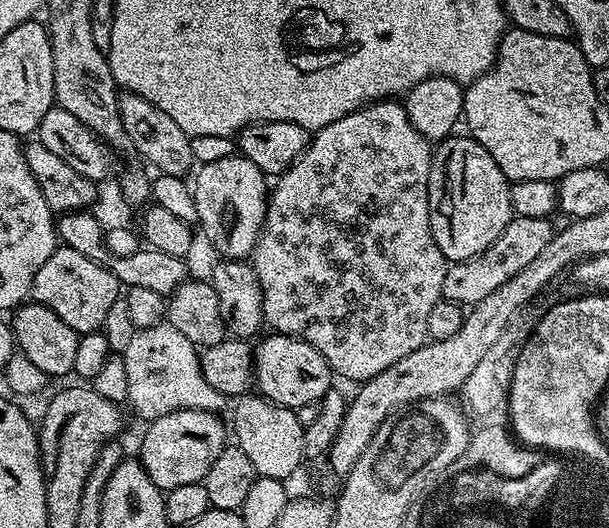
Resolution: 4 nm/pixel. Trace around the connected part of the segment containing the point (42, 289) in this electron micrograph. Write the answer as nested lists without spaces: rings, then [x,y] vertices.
[[[58,246],[42,270],[34,274],[34,282],[30,293],[35,303],[46,306],[66,322],[78,334],[98,332],[105,326],[112,307],[122,296],[120,280],[112,272],[111,267],[105,266],[99,260],[92,260],[86,254],[78,254],[78,250]]]

